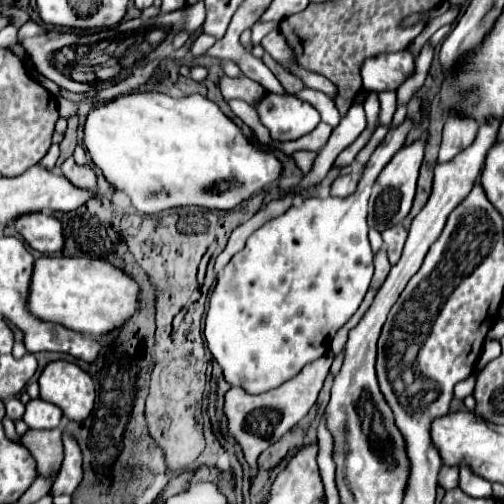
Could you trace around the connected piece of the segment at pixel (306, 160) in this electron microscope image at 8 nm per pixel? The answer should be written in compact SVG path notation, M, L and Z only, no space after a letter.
M300 151L300 153L294 153L294 159L296 159L298 167L300 167L304 173L310 173L310 171L312 171L312 165L314 165L316 157L318 157L316 151Z

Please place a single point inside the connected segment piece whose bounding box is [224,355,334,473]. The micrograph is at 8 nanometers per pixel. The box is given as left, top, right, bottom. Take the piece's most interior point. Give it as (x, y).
(256, 421)

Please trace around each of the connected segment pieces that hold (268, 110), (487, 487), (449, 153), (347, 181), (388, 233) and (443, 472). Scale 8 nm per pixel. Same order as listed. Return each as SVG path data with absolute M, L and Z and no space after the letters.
M268 93L258 107L260 121L268 127L272 139L276 141L294 141L310 133L318 123L320 115L310 105L292 95L274 95Z
M466 467L460 469L460 489L470 497L492 497L490 481L470 473Z
M448 117L444 125L438 163L452 161L460 151L470 147L476 139L476 131L478 131L478 125L474 125L474 121L462 121L462 117Z
M352 171L348 175L340 175L334 183L332 183L332 189L330 193L336 195L336 197L348 197L356 191L358 187L358 181L362 179L362 173L360 171Z
M396 225L396 227L390 227L382 233L382 239L386 243L386 253L388 253L388 261L390 265L394 265L398 259L400 259L400 253L402 253L402 247L404 247L404 241L406 241L406 229L402 225Z
M442 467L440 469L440 487L442 489L456 489L458 487L458 469L454 467Z

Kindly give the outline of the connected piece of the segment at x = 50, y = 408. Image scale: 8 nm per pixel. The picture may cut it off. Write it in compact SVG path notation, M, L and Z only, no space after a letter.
M30 399L26 403L22 419L30 429L54 429L60 425L62 411L56 405L46 403L42 399Z

